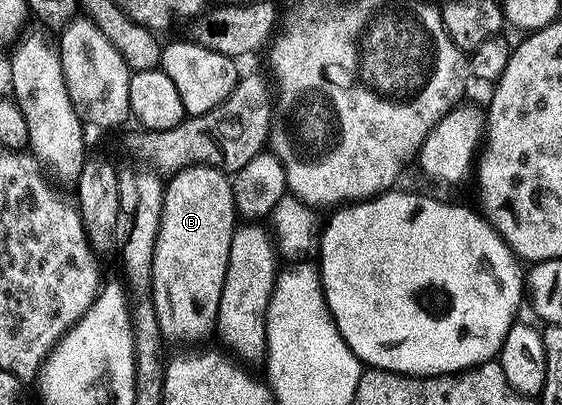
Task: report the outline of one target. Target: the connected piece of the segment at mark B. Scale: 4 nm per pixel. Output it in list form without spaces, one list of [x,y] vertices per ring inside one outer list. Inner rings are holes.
[[[199,164],[193,168],[184,168],[167,181],[162,222],[154,246],[152,301],[158,314],[160,333],[169,341],[185,340],[188,344],[196,344],[208,335],[213,335],[218,318],[218,306],[222,302],[226,270],[230,262],[230,242],[237,227],[238,217],[234,206],[232,182],[220,169]]]

